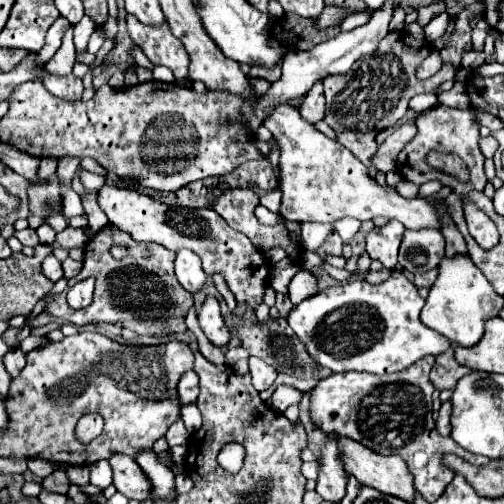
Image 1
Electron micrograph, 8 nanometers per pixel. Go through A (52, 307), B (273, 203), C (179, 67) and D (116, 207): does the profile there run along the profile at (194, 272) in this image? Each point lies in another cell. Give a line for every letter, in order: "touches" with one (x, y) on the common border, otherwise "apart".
A: touches (176, 277)
B: apart
C: apart
D: touches (198, 256)

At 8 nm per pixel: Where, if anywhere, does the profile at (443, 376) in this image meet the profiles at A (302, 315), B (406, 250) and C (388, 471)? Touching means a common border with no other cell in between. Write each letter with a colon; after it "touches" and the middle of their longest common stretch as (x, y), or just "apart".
A: touches (444, 351)
B: apart
C: apart

